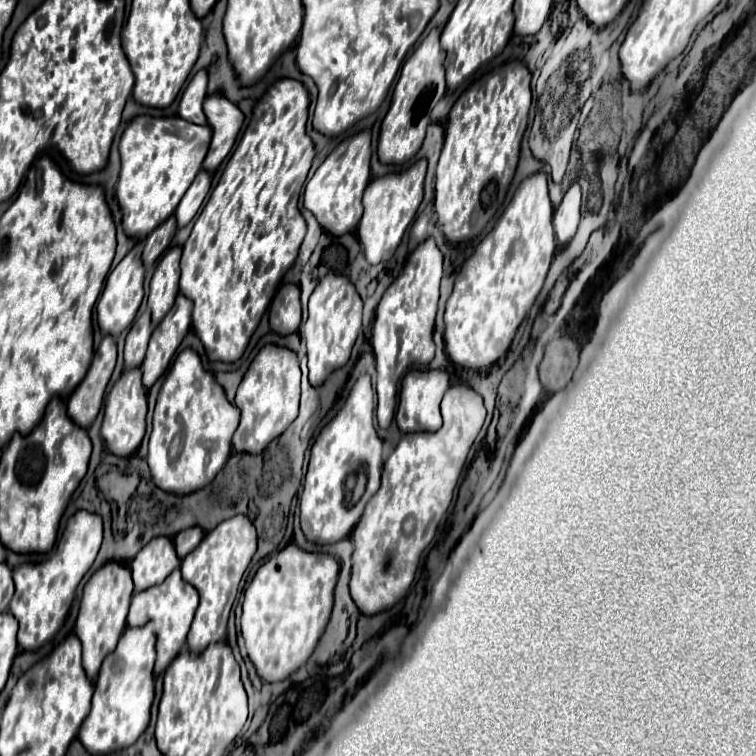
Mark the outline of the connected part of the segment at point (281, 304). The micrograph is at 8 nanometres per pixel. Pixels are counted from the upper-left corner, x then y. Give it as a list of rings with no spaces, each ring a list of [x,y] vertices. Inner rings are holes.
[[[284,284],[272,304],[270,304],[270,328],[280,334],[288,336],[298,332],[302,310],[300,310],[300,288],[296,284]]]

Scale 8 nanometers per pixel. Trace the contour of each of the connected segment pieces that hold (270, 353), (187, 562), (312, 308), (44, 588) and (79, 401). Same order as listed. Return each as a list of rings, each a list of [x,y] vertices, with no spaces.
[[[272,344],[264,346],[250,364],[236,392],[236,408],[242,412],[242,418],[232,438],[234,450],[260,454],[274,438],[278,438],[296,420],[298,404],[300,404],[300,366],[296,354],[288,348]]]
[[[234,516],[218,524],[212,532],[204,536],[196,550],[192,550],[182,560],[182,578],[192,584],[200,594],[200,606],[196,610],[192,628],[187,636],[190,652],[200,654],[212,642],[222,642],[226,638],[226,624],[232,604],[238,594],[238,584],[256,552],[256,528],[246,516]]]
[[[326,274],[310,296],[308,320],[300,332],[308,348],[310,384],[314,388],[322,386],[336,368],[342,368],[348,362],[360,326],[362,326],[362,298],[358,296],[354,284],[346,276]]]
[[[78,510],[72,518],[68,518],[66,530],[50,552],[50,558],[42,564],[22,564],[14,568],[14,584],[16,594],[10,602],[10,612],[20,624],[18,630],[18,646],[22,650],[38,650],[44,642],[54,638],[54,634],[64,624],[64,618],[72,606],[76,586],[82,576],[90,570],[96,560],[96,554],[102,544],[102,520],[96,514],[86,510]]]
[[[106,336],[98,352],[94,354],[86,378],[82,380],[82,384],[76,388],[76,392],[70,396],[68,402],[68,414],[70,418],[74,418],[74,422],[78,422],[78,426],[88,428],[96,420],[114,366],[116,366],[116,342],[112,336]]]

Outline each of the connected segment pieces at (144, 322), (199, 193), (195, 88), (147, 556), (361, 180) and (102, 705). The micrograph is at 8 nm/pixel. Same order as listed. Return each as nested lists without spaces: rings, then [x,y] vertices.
[[[146,310],[134,320],[126,336],[126,348],[124,348],[124,368],[126,370],[138,368],[144,362],[150,336],[152,336],[152,324],[150,324],[150,312]]]
[[[202,170],[198,174],[198,178],[194,180],[194,186],[190,186],[190,190],[184,194],[178,210],[176,210],[176,220],[178,220],[178,228],[184,228],[200,210],[206,194],[210,190],[210,174],[206,170]]]
[[[200,70],[186,86],[182,100],[180,100],[180,108],[178,114],[192,122],[192,124],[206,124],[206,116],[202,112],[202,102],[206,98],[206,84],[208,84],[208,76],[206,70]]]
[[[154,538],[150,540],[134,558],[130,570],[134,578],[134,590],[142,592],[150,586],[162,584],[172,570],[180,566],[180,558],[174,550],[170,538]]]
[[[360,132],[342,144],[322,162],[314,172],[304,192],[304,208],[310,210],[318,224],[332,236],[342,236],[354,232],[362,218],[362,194],[370,182],[370,152],[372,152],[370,132]]]
[[[152,622],[140,628],[126,628],[118,648],[106,656],[100,674],[94,682],[92,710],[82,722],[80,742],[90,754],[108,754],[132,746],[150,722],[150,706],[154,700],[154,660],[156,660],[156,634]]]

